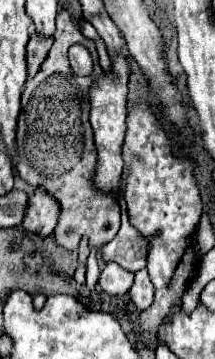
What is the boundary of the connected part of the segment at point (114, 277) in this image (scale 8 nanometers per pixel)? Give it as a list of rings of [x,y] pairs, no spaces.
[[[107,263],[99,275],[99,287],[107,295],[125,295],[133,285],[133,273],[117,267],[117,263]]]

